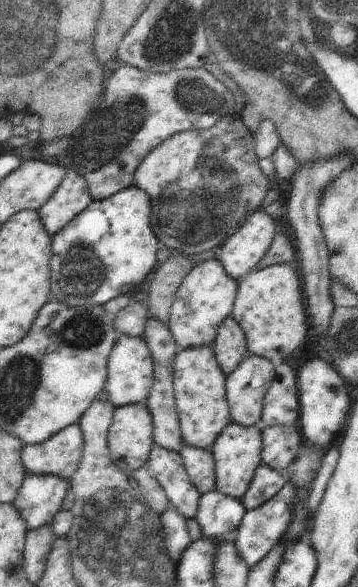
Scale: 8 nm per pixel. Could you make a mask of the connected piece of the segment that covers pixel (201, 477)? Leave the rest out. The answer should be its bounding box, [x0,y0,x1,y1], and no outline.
[180,444,216,495]

